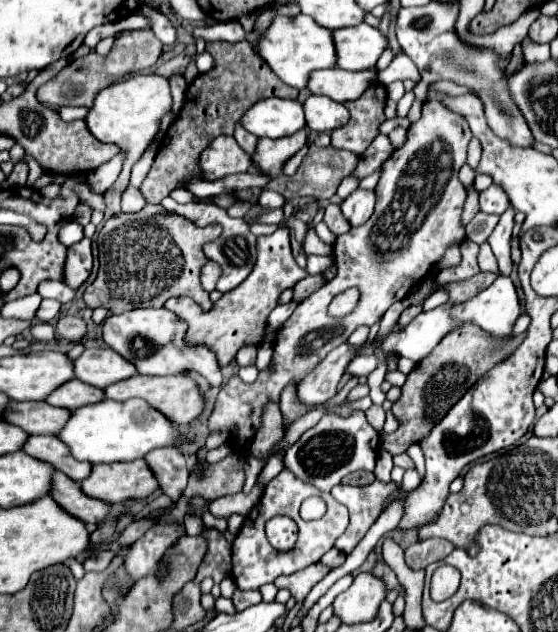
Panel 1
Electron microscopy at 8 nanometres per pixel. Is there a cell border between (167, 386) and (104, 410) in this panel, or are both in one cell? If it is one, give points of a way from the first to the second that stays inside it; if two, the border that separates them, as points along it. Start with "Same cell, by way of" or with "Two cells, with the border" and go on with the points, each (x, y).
Two cells, with the border (104, 398), (120, 402), (139, 398), (152, 405), (153, 409), (164, 413), (166, 417)

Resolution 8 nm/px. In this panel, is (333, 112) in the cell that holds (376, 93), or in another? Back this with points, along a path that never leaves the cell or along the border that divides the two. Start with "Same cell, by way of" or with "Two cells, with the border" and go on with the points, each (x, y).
Two cells, with the border (330, 132), (337, 129), (337, 127), (342, 127), (349, 121), (349, 111), (347, 111), (343, 104)

